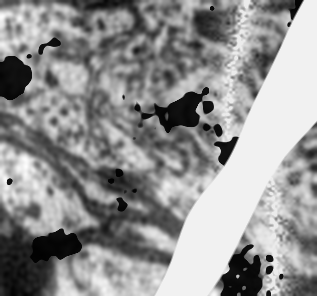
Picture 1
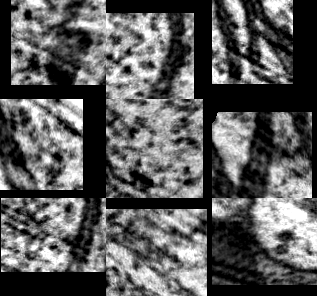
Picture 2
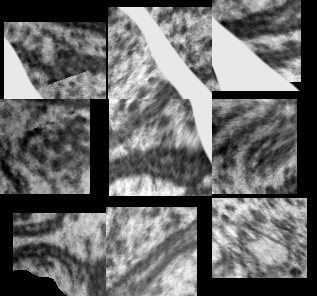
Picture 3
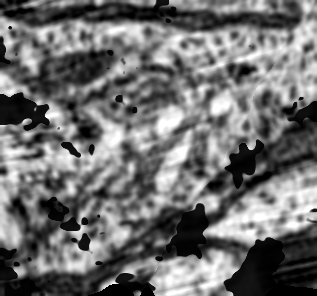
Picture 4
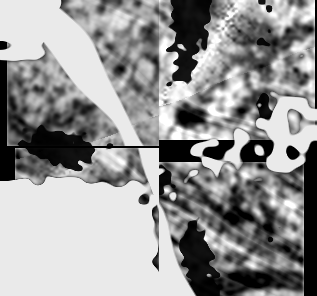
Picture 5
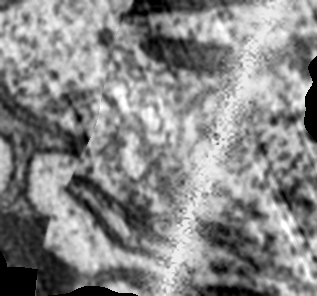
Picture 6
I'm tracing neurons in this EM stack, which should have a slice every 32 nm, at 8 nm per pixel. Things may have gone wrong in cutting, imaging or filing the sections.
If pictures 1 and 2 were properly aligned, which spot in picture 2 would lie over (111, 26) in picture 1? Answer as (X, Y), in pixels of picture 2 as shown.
(47, 253)

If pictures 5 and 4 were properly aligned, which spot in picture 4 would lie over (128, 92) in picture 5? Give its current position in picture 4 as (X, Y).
(229, 124)

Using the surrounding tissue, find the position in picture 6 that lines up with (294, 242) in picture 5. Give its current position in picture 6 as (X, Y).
(298, 268)

